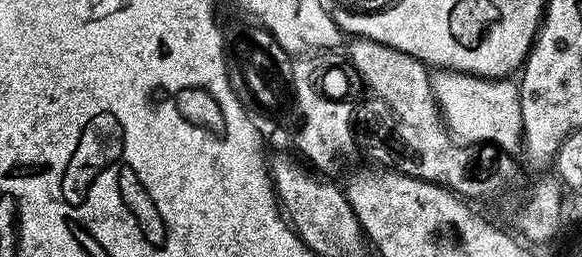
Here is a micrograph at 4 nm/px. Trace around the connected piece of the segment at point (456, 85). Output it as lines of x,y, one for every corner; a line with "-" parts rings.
439,70
433,78
434,98
450,132
462,143
489,143
502,151
519,148
522,116
518,87
510,79
474,77
471,73

